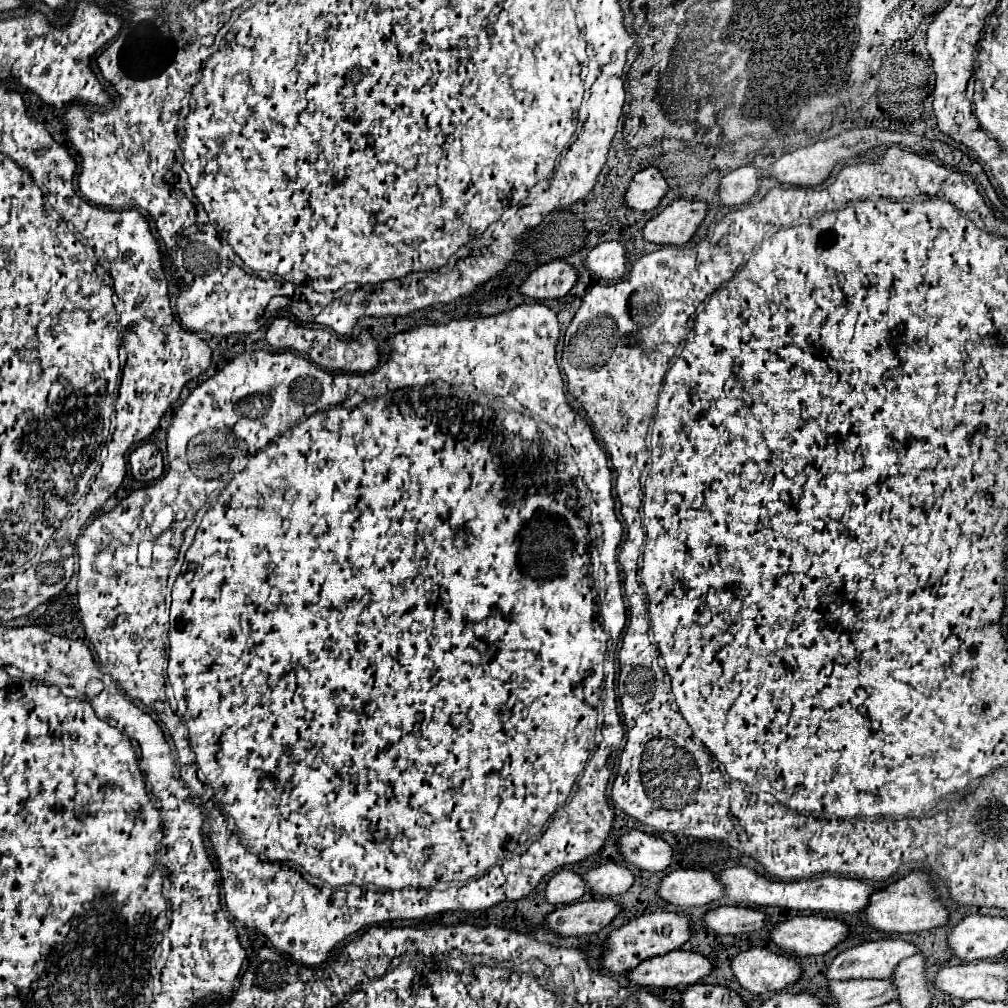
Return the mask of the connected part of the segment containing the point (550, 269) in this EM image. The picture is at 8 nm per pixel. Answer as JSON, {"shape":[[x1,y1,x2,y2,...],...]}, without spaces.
{"shape":[[551,261,533,271,521,285,521,295,533,299,561,299,577,283,577,269,565,261]]}

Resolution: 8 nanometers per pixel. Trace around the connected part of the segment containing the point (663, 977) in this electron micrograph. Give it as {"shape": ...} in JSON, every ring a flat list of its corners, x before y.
{"shape":[[671,951,663,957,647,959,629,971,629,979,643,987,679,987,695,985,715,969,715,961,691,951]]}

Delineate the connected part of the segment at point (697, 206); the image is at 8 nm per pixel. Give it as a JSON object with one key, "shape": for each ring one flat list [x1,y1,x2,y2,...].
{"shape":[[677,199,655,219,647,221,643,227,643,237,651,243,683,245,693,239,695,231,707,215,707,209,709,207,705,201]]}

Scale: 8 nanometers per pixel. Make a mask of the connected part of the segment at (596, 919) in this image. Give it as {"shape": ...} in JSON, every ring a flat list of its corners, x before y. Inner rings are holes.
{"shape":[[589,899,561,907,547,917,547,927,559,935,589,935,607,927,623,907,613,899]]}

